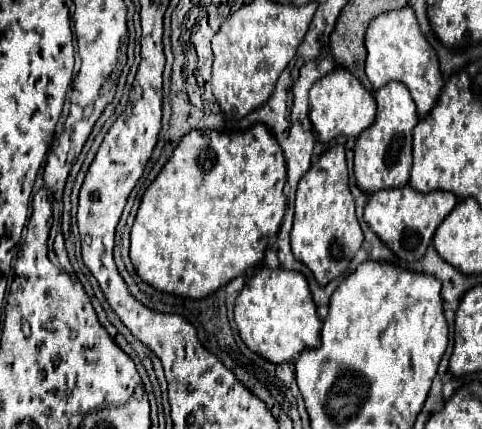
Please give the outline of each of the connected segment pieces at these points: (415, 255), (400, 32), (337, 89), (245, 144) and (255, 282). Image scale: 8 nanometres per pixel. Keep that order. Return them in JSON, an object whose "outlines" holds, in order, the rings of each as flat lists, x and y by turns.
{"outlines":[[[408,184,402,188,388,188,378,190,368,196,366,208,364,208,364,220,372,228,374,234,402,260,416,262,426,252,436,228,440,222,450,214,450,210,456,206,458,198,450,192,436,190,436,192,418,192,412,190]],[[406,6,376,16,366,30,366,50,366,76,372,82,372,86,378,90,392,80,406,84,412,94,412,100,416,102,418,114,426,116,438,100,438,94,444,86,444,78,440,72,436,50,426,42,424,34,420,32,414,10]],[[334,68,330,74,320,78,310,90,310,122,318,142,330,142,338,136,356,138,366,130,376,116,376,100,364,88,364,84,344,68]],[[254,124,248,130,233,133,190,130,142,196,130,234,130,260,136,274,160,292,184,298,204,298,226,286,232,278,258,264,272,236,278,234,286,212,284,184,284,154,266,126]],[[262,266,258,272,254,272,236,298,234,322,238,326,242,342,252,352,274,364,290,362,302,350,320,348,322,320,316,312,316,304,312,300,304,274,294,270,272,270]]]}

